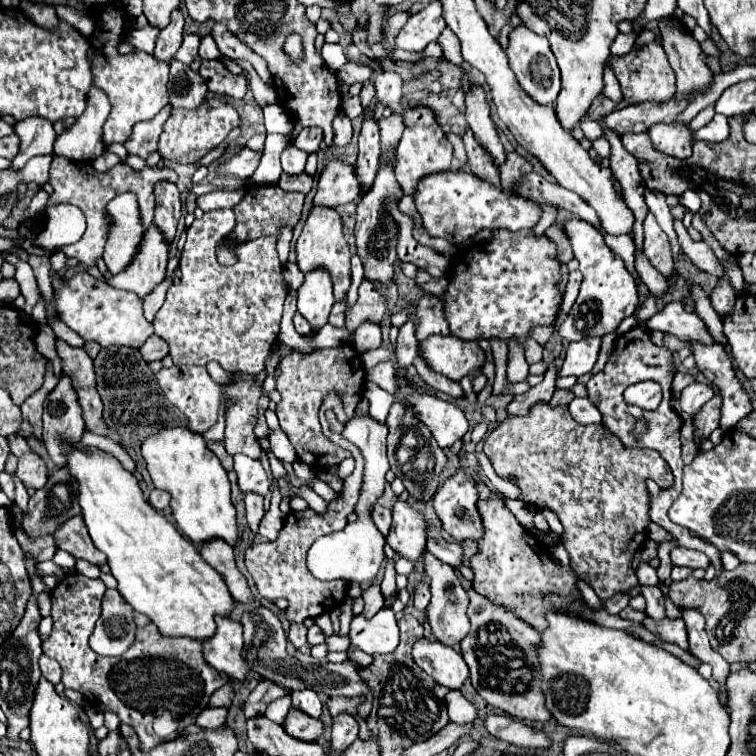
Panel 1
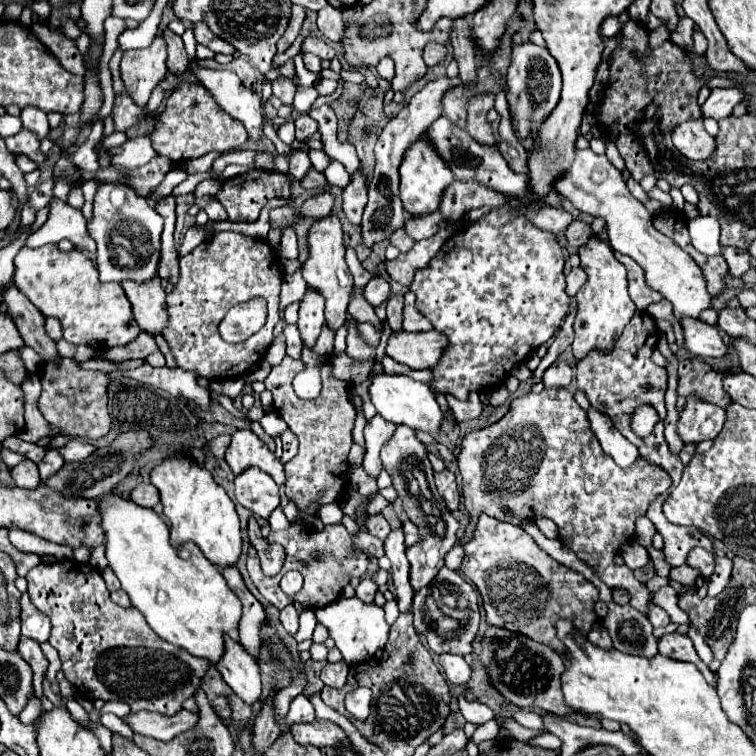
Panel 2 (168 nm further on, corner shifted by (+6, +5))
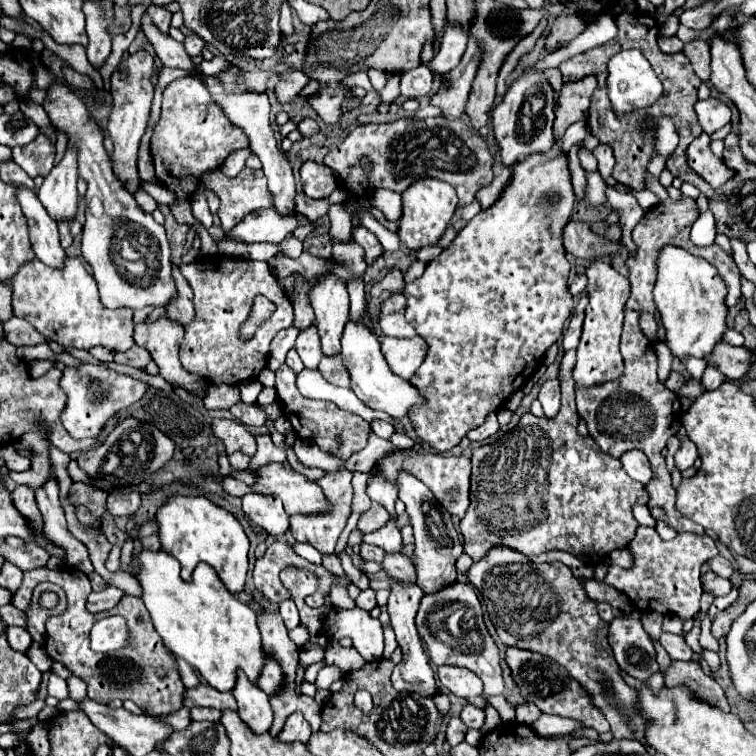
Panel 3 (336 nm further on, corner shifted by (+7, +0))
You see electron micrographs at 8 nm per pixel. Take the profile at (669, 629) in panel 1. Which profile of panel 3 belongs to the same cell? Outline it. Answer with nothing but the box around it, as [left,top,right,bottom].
[664,661,730,711]

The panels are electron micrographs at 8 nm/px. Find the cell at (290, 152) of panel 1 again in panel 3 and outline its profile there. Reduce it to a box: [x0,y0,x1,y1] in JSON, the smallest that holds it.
[300,161,338,199]

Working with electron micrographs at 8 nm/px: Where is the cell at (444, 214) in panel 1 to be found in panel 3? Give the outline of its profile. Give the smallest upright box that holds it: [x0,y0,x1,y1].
[562,221,618,259]

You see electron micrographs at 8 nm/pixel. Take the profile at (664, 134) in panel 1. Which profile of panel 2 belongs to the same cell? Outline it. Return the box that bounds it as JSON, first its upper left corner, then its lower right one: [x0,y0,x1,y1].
[673,120,715,160]

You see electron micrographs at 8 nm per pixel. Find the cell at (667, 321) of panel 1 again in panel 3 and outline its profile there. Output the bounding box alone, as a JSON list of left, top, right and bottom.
[704,341,754,381]

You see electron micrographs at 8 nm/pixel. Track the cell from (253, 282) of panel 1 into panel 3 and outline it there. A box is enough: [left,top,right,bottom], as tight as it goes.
[180,255,294,385]

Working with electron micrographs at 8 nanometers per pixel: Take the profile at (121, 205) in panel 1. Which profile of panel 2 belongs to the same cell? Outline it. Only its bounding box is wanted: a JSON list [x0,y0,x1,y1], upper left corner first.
[87,182,163,282]

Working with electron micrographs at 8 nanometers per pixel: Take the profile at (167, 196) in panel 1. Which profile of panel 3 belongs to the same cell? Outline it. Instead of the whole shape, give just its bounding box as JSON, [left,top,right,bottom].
[166,265,192,323]

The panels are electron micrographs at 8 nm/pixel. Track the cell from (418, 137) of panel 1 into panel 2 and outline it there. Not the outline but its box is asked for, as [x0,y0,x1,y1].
[399,134,455,216]

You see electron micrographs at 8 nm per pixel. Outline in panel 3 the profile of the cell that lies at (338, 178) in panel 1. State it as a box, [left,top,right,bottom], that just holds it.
[228,207,298,243]

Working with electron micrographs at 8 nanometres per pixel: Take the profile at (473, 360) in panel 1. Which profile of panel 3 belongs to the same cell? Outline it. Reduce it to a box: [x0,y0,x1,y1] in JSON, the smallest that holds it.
[382,335,428,379]

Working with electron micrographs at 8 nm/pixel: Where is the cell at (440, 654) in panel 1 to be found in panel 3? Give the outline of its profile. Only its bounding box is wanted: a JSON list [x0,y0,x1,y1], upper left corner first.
[438,665,482,699]

